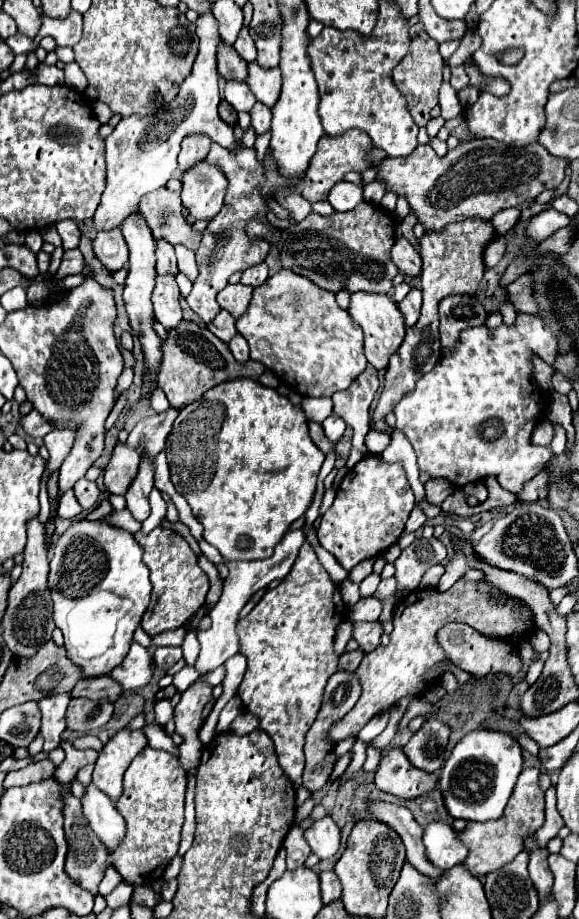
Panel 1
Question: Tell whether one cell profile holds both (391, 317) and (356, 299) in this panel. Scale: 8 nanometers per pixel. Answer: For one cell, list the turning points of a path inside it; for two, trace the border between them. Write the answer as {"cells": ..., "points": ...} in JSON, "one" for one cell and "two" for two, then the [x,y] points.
{"cells":"one","points":[[374,311]]}

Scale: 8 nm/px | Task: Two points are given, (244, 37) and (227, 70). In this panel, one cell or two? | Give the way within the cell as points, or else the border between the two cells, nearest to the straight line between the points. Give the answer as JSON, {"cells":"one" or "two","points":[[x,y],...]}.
{"cells":"two","points":[[233,45],[234,49],[236,49],[236,51],[238,52],[238,55],[240,57],[243,57],[247,62]]}

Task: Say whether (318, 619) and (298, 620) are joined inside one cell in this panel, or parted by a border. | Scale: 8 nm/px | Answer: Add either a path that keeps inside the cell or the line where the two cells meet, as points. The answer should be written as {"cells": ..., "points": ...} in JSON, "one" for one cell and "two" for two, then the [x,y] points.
{"cells":"one","points":[[309,626]]}

